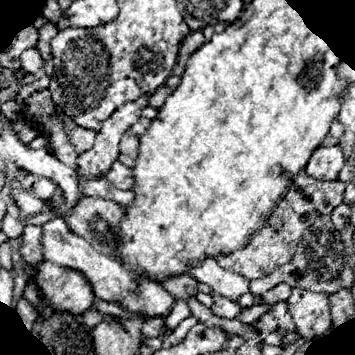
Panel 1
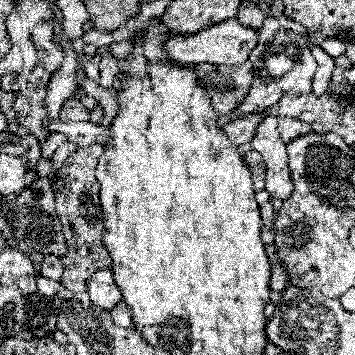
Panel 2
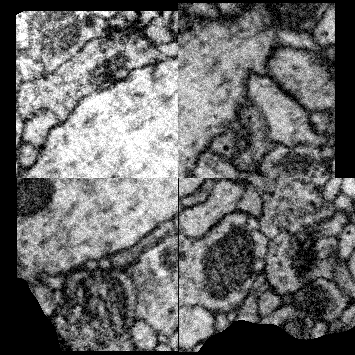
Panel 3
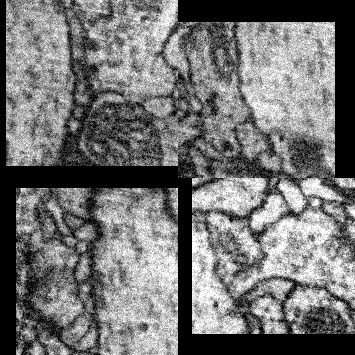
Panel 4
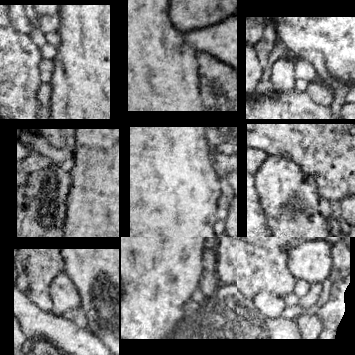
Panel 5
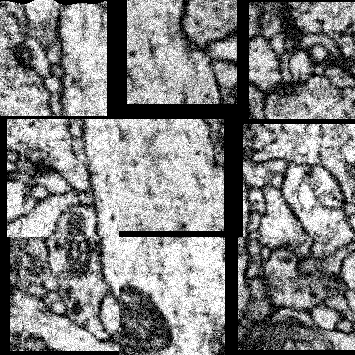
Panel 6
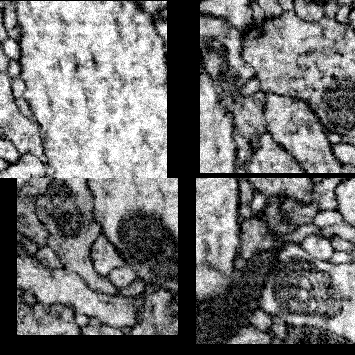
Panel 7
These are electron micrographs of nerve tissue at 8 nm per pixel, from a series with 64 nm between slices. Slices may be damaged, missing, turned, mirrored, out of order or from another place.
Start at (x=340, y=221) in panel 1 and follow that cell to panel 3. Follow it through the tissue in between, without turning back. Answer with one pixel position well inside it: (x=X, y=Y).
(x=28, y=70)

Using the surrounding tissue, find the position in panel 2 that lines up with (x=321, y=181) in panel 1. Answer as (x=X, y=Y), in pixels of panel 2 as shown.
(x=92, y=273)

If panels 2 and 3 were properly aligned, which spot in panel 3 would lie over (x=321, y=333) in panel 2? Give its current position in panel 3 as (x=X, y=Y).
(x=98, y=323)

